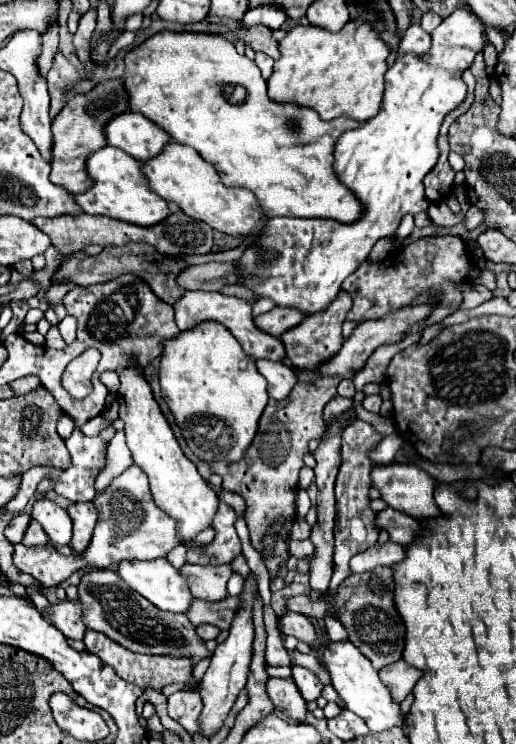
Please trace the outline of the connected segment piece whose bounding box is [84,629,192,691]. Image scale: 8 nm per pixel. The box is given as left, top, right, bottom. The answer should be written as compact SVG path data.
M86 631L84 635L84 643L86 643L86 649L94 655L98 655L104 663L108 663L118 677L122 677L124 681L130 681L130 683L136 683L138 687L154 687L158 691L162 691L164 685L168 683L188 683L190 681L190 675L192 675L192 667L190 667L190 659L188 657L156 657L156 655L138 655L138 653L132 653L130 649L110 641L106 635L102 633L96 633L96 631Z

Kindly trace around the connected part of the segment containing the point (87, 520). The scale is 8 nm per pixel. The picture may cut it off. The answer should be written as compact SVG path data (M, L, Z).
M74 503L68 507L68 515L74 521L74 533L72 533L72 549L76 553L82 553L92 539L94 527L96 527L96 507L94 503Z

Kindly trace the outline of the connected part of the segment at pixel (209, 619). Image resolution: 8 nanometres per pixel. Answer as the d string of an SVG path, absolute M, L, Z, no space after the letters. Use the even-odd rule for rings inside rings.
M228 597L228 599L216 601L216 603L196 599L186 615L194 625L210 623L210 625L216 625L220 629L230 629L232 619L238 613L238 607L240 607L238 597Z

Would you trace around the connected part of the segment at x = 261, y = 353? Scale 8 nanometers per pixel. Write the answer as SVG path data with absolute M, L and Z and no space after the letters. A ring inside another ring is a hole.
M186 291L182 299L174 305L174 311L176 311L176 325L180 327L180 331L188 331L190 327L196 327L202 321L218 321L238 339L238 343L250 357L270 359L270 361L282 361L286 357L284 345L278 337L258 331L258 327L254 325L254 317L252 317L252 305L246 303L244 299L228 297L220 293L206 293L206 291Z

